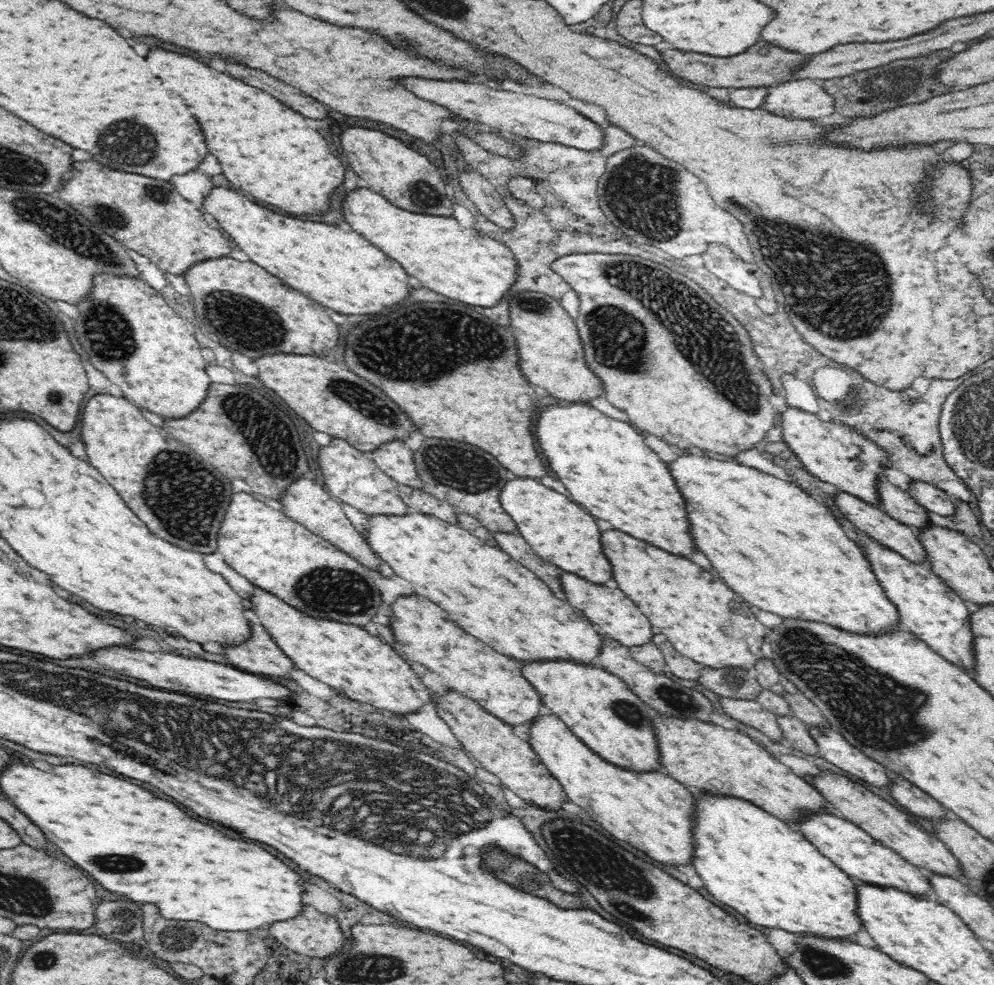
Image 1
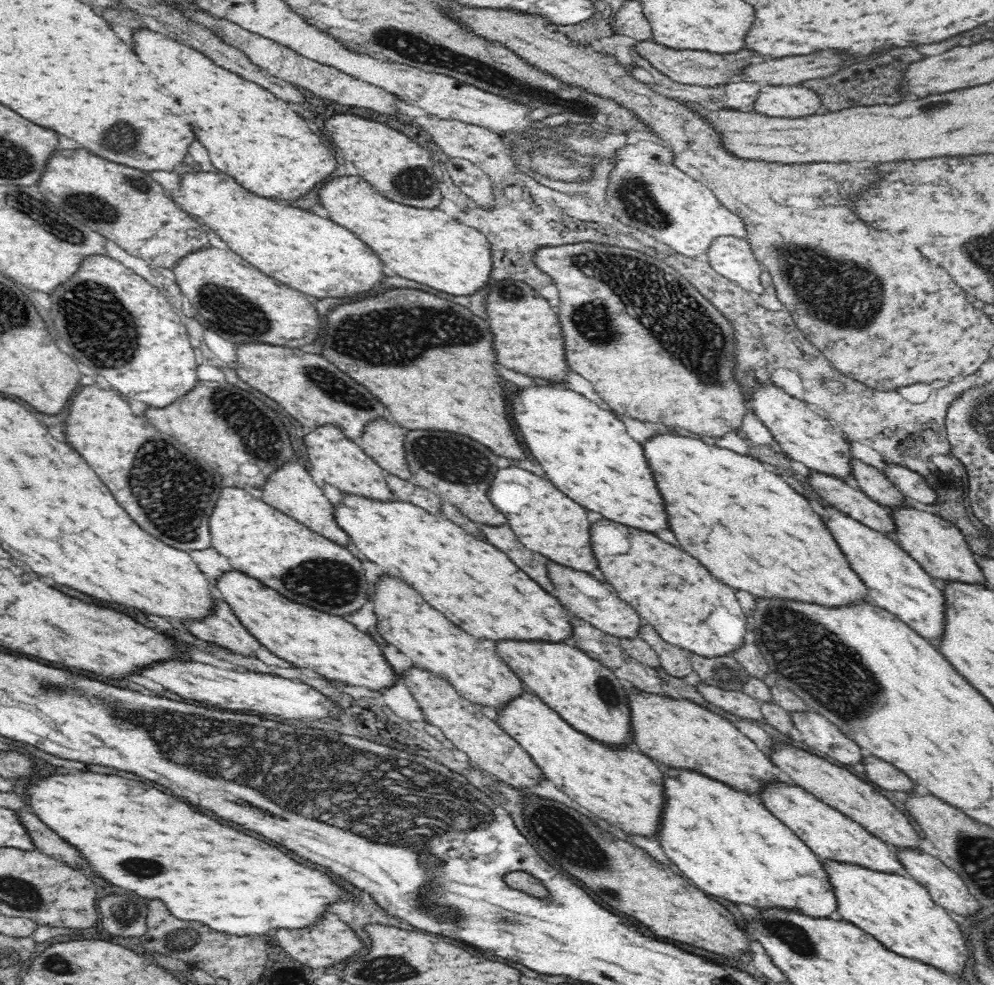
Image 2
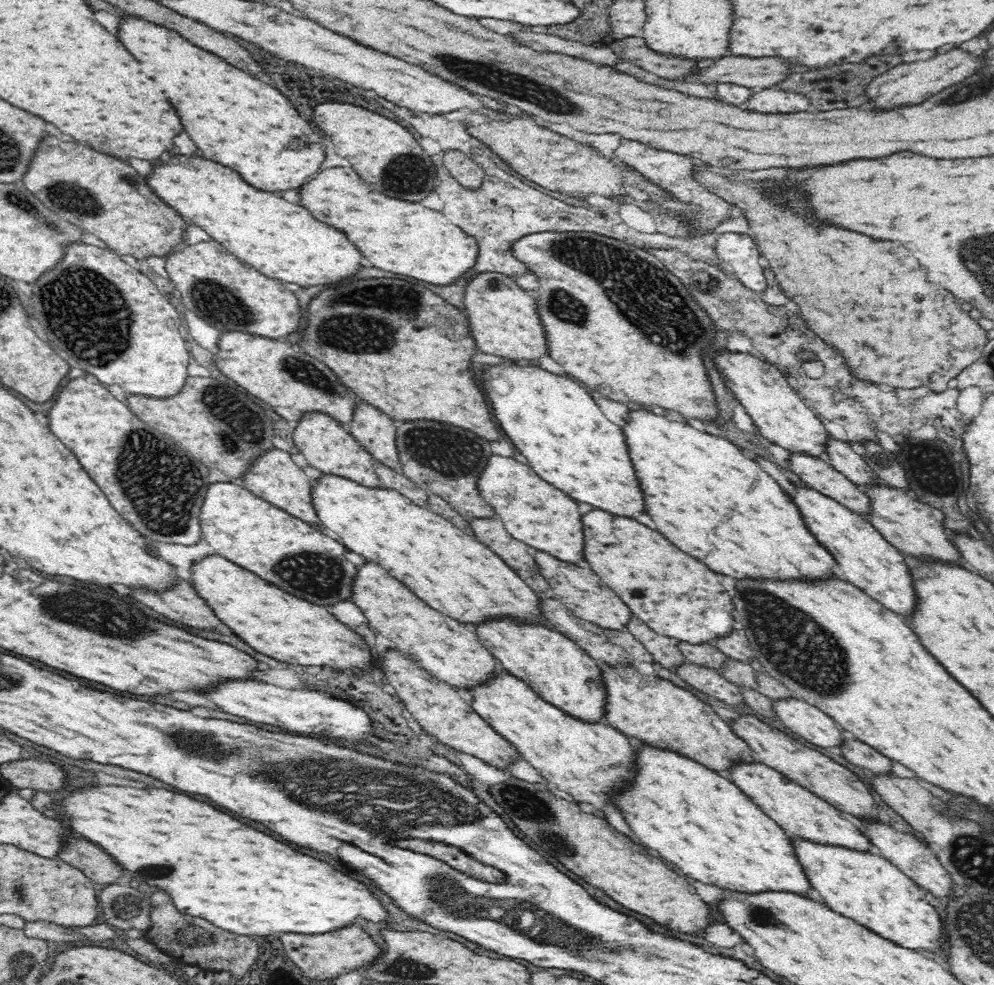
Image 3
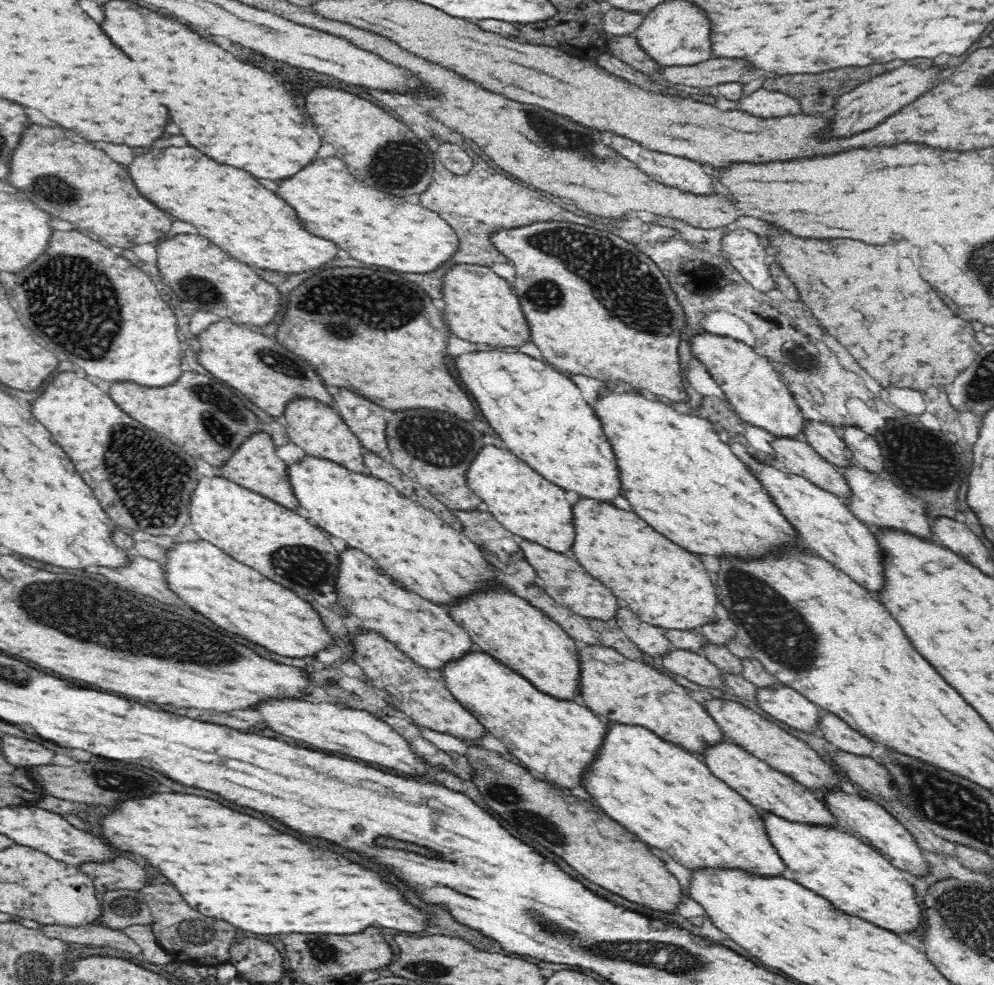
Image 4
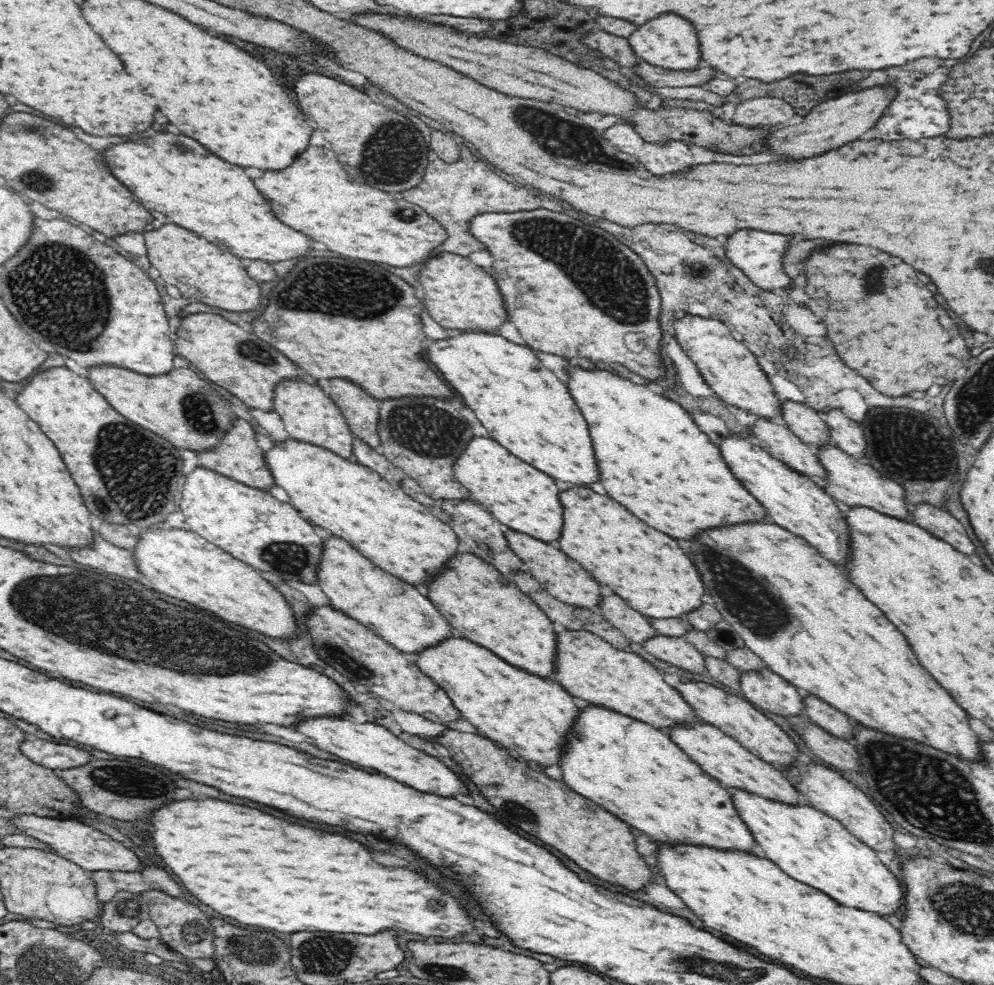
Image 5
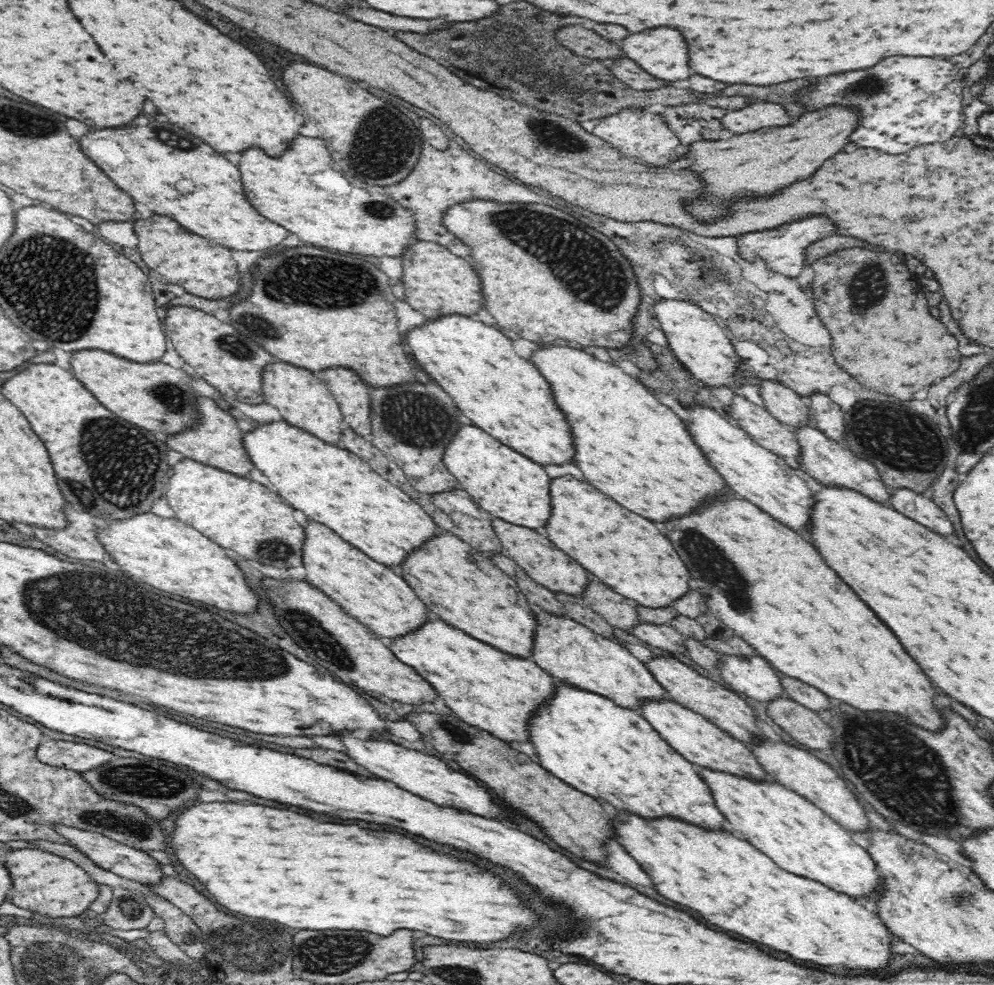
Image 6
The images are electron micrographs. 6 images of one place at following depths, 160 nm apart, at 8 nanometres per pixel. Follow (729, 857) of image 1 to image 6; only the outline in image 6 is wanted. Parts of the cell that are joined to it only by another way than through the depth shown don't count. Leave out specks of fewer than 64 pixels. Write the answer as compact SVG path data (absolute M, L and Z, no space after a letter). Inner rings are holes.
M558 682L554 699L546 702L546 706L538 710L538 716L530 720L530 734L539 764L572 788L592 798L600 798L620 812L640 816L646 822L652 822L654 818L674 818L707 832L728 831L728 819L718 809L712 789L698 767L672 749L639 711L616 706L599 694Z

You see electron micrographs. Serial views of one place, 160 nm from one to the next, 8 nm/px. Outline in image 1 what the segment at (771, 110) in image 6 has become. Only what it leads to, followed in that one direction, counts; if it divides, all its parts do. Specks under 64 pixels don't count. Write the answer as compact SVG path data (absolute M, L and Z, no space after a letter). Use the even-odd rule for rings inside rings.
M809 78L795 79L768 87L770 94L766 98L766 108L774 114L800 118L800 120L814 120L834 114L836 102L824 86L820 87Z

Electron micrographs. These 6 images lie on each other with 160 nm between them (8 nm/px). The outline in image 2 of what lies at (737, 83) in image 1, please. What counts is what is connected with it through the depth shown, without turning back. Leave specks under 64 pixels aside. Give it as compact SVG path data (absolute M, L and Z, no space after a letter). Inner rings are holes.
M638 41L635 44L638 53L644 59L650 61L654 67L664 73L670 79L680 84L689 84L694 86L708 86L714 88L720 84L730 84L736 82L738 78L730 80L732 76L742 76L744 70L750 64L760 62L760 54L756 50L740 50L736 54L714 54L706 53L701 50L678 50L653 41Z

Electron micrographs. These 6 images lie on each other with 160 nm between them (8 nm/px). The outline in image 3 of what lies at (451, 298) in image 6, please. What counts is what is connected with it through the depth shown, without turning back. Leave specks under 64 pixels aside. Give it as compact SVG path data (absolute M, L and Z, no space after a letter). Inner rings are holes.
M504 274L474 275L476 278L466 284L463 312L470 319L470 330L480 350L513 363L520 360L538 362L548 356L546 327L538 313L536 295L520 288L512 277Z

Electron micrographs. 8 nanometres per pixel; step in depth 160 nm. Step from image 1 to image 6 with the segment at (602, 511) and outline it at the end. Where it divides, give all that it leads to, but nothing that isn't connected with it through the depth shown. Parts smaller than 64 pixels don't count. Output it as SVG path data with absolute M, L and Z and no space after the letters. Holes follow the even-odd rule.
M444 316L440 320L427 320L426 323L408 331L408 342L413 356L428 370L428 374L456 398L458 408L473 424L485 433L496 438L504 446L544 466L576 465L576 442L572 423L558 408L552 383L544 377L538 365L522 357L514 350L512 340L498 327L484 324L467 316Z

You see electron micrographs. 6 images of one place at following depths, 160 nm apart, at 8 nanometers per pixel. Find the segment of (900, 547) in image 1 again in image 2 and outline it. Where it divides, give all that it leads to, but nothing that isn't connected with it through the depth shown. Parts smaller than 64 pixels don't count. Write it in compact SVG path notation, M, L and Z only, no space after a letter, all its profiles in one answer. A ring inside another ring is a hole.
M810 471L807 481L824 500L832 504L833 510L848 515L886 537L893 538L896 534L898 527L892 509L878 504L862 490L851 487L839 478L813 471Z

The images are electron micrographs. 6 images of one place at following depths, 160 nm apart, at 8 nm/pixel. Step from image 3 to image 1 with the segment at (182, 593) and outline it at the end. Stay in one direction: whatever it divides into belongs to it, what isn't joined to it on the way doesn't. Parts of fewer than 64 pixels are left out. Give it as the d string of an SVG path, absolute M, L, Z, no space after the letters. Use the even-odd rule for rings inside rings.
M255 619L250 631L254 631L255 634L250 643L232 648L223 647L232 666L260 678L280 678L289 686L295 685L292 672L296 670L296 665L275 642L268 629Z

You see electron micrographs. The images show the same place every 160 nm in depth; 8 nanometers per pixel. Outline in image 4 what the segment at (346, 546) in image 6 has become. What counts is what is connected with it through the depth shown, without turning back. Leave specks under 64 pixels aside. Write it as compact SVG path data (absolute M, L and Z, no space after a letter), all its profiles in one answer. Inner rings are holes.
M348 548L346 552L340 553L338 570L340 574L336 586L340 588L336 588L337 598L348 613L360 619L367 632L375 632L394 643L420 667L442 672L445 665L479 651L468 632L456 624L448 608L432 606L418 594L404 590L400 582L384 574L380 565L365 552Z

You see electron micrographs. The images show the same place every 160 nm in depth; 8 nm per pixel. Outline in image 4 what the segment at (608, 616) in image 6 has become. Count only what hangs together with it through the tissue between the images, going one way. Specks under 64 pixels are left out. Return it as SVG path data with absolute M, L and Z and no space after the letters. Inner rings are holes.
M623 604L620 605L613 623L625 632L625 636L631 642L634 642L639 649L652 658L661 660L662 656L670 654L673 650L664 628L656 629L656 627L643 622L638 615L632 613L629 607Z

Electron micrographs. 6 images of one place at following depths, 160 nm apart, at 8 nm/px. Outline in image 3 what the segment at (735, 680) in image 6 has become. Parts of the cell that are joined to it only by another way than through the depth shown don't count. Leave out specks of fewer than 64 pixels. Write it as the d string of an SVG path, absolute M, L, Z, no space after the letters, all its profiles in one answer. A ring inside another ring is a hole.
M795 697L773 702L778 720L810 744L828 750L841 749L845 744L847 733L819 708Z

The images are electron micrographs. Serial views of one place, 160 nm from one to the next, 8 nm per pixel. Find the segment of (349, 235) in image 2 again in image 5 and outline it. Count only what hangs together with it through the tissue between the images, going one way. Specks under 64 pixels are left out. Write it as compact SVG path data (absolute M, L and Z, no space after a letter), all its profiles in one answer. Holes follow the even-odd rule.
M158 134L146 142L128 142L114 148L112 152L108 150L106 154L102 154L112 174L129 188L144 207L162 212L174 224L198 233L202 238L240 259L262 260L266 263L286 262L296 258L308 258L310 252L314 252L312 238L280 221L278 215L274 214L272 203L265 198L254 179L248 177L241 167L232 166L216 158L214 154L208 154L208 150L204 150L204 146L200 146L192 138Z

